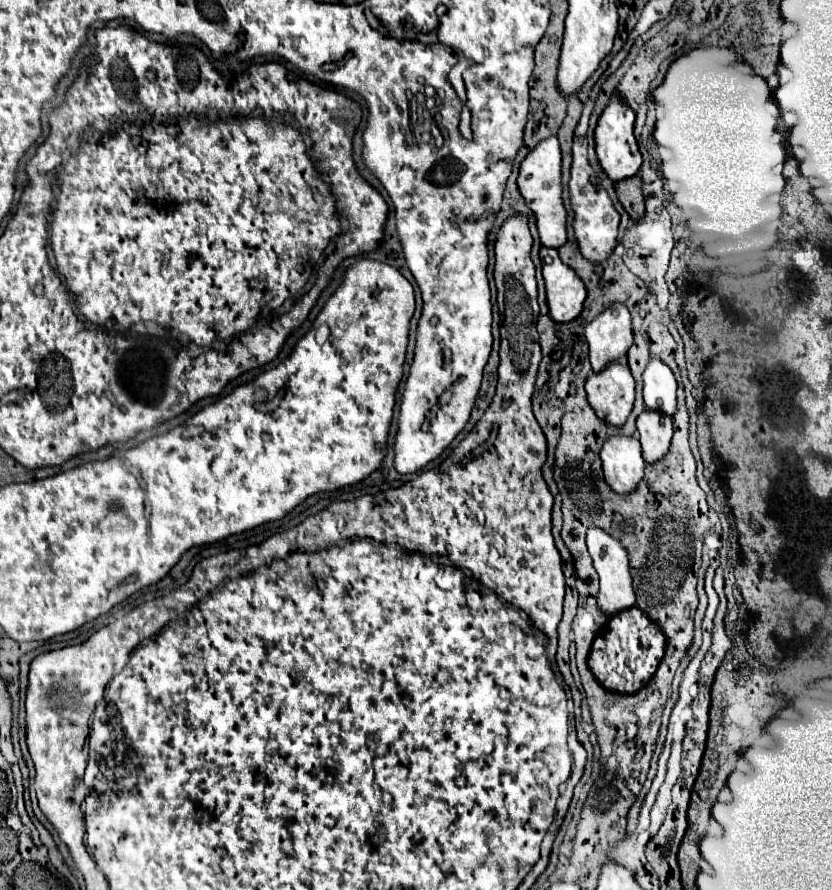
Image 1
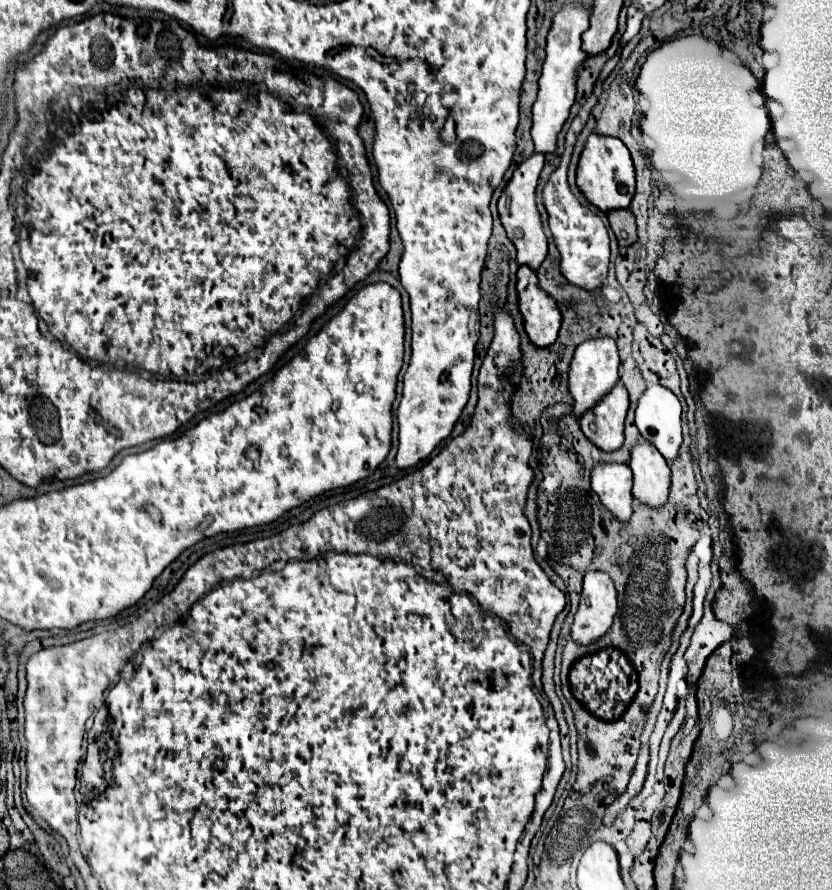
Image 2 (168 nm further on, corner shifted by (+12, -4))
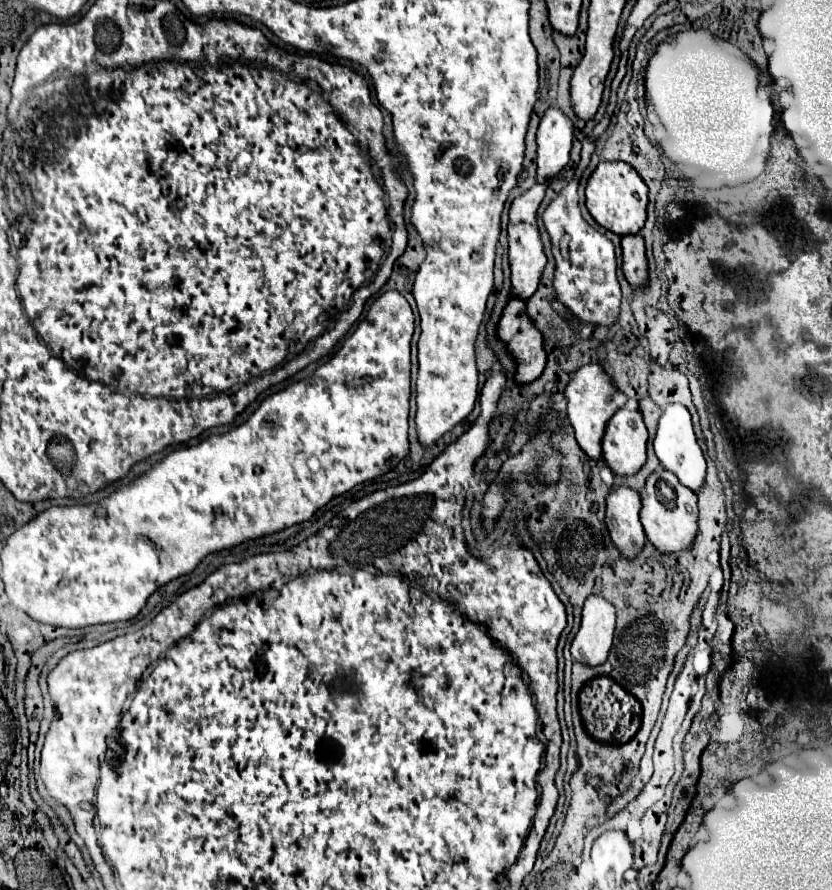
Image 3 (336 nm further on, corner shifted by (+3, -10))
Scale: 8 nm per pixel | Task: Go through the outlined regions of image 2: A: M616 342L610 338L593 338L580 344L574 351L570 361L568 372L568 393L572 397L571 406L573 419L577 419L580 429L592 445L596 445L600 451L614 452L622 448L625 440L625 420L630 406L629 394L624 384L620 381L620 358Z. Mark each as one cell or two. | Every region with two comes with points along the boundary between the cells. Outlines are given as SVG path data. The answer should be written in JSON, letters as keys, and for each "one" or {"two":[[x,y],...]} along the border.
{"A":{"two":[[619,381],[599,400],[577,419]]}}

